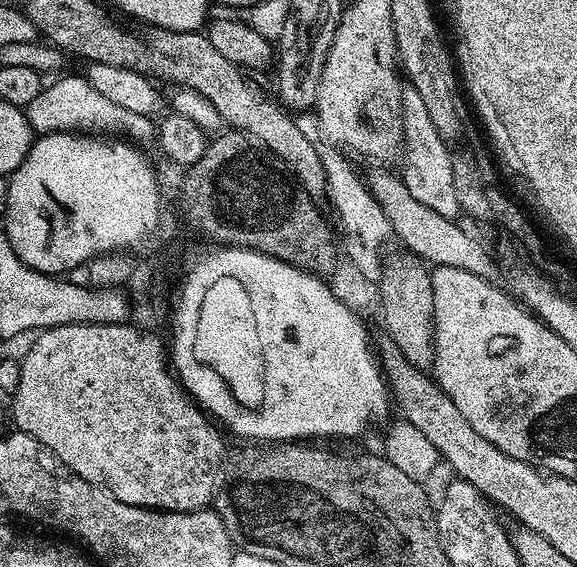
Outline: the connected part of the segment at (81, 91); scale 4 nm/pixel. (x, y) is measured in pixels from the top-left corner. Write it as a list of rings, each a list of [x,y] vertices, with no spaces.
[[[50,72],[42,74],[43,88],[36,96],[36,100],[32,100],[24,107],[24,113],[30,119],[31,126],[38,132],[102,132],[98,130],[115,130],[118,136],[125,136],[127,139],[133,140],[135,143],[143,144],[155,137],[156,126],[149,117],[137,115],[130,112],[127,108],[122,108],[114,104],[108,96],[101,95],[90,86],[89,81],[85,77],[82,78],[58,78],[54,82],[55,75]]]

